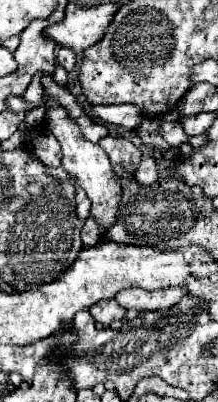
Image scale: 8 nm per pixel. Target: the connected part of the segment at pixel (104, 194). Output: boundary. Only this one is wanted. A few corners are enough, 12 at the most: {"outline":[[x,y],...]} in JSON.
{"outline":[[48,107],[62,167],[92,201],[90,217],[106,231],[122,201],[120,177],[100,145]]}

